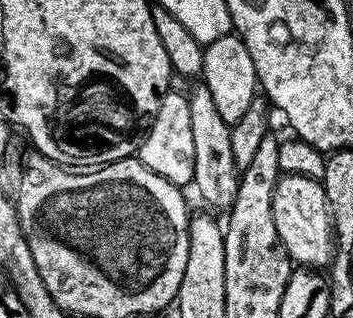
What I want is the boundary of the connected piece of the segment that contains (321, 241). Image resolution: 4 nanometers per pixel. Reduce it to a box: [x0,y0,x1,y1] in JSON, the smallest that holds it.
[273,174,335,268]

